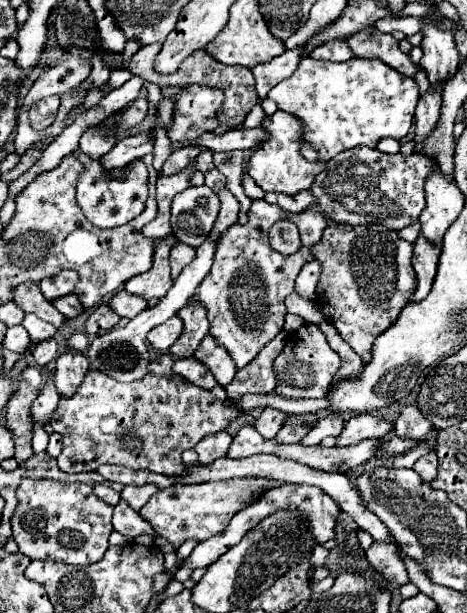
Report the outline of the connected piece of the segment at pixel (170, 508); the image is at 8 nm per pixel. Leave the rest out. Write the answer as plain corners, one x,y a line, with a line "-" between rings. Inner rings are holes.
229,479
215,483
197,483
197,485
171,485
157,495
153,495
139,511
139,515
157,529
161,537
165,537
175,549
189,537
203,541
217,533
221,533
231,517
241,511
251,499
261,495
267,487
273,487
271,479

